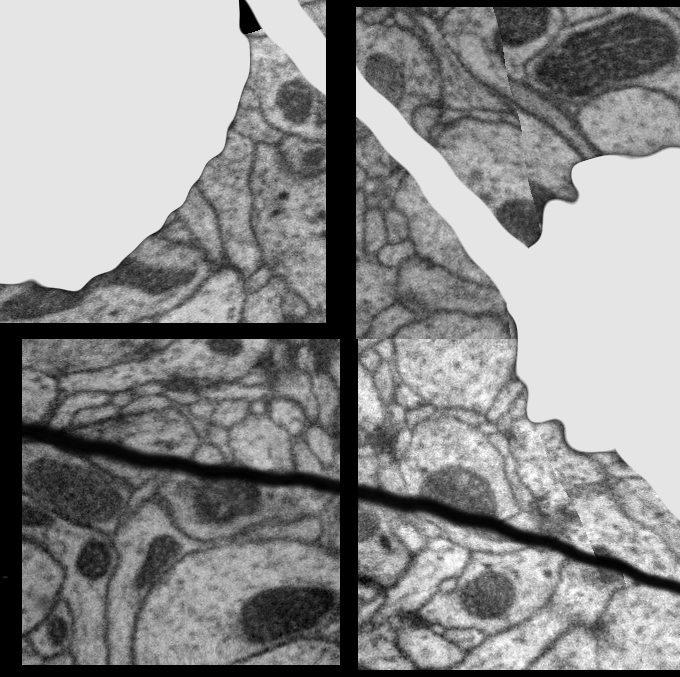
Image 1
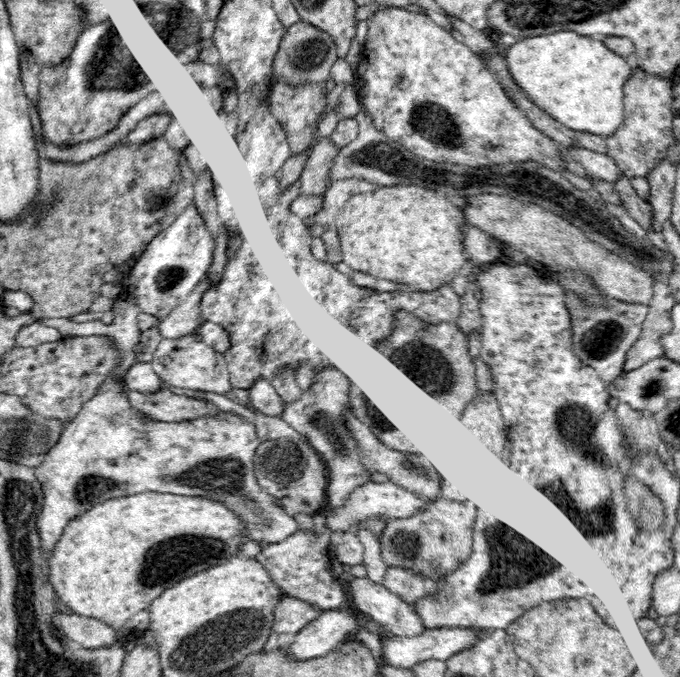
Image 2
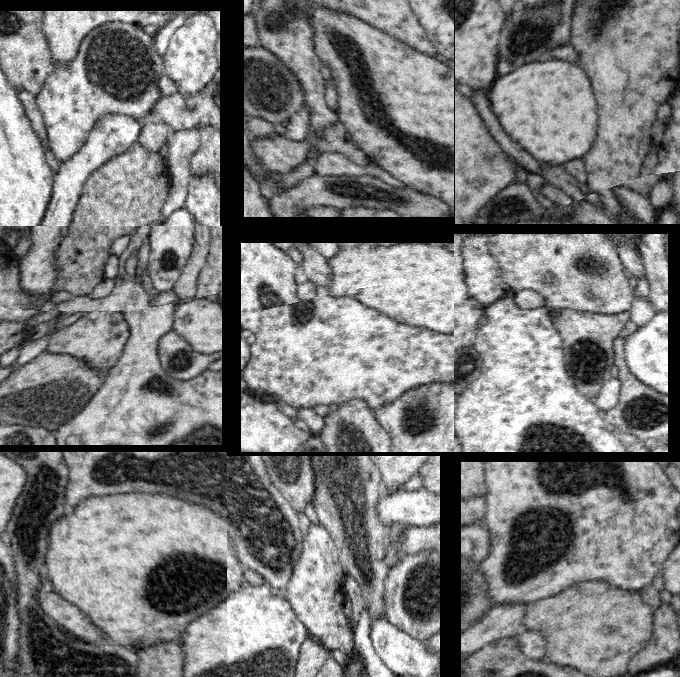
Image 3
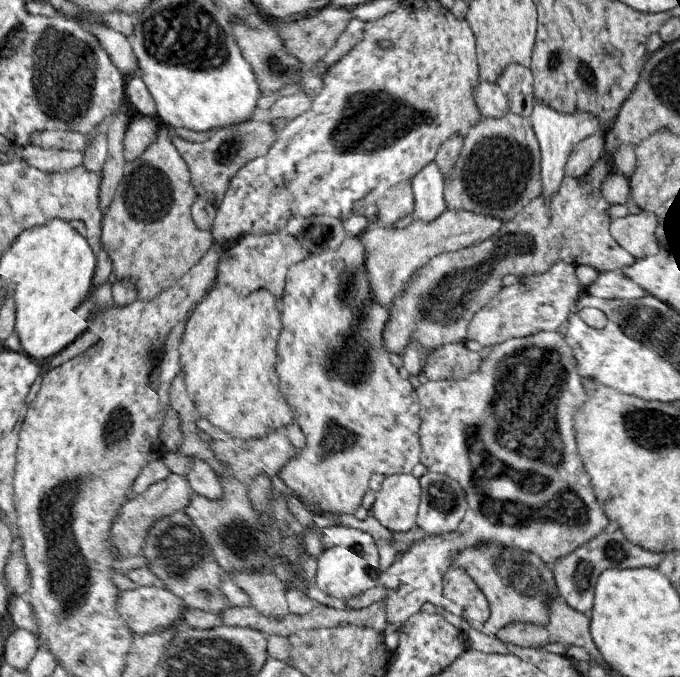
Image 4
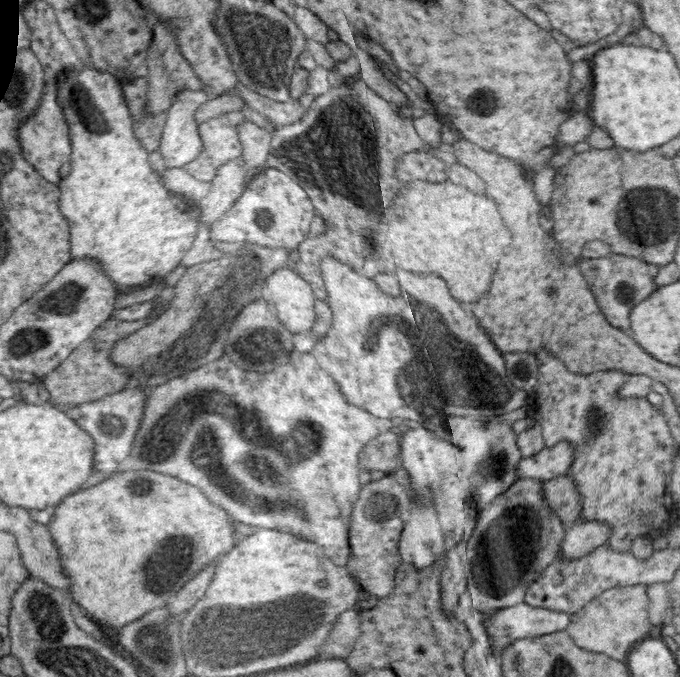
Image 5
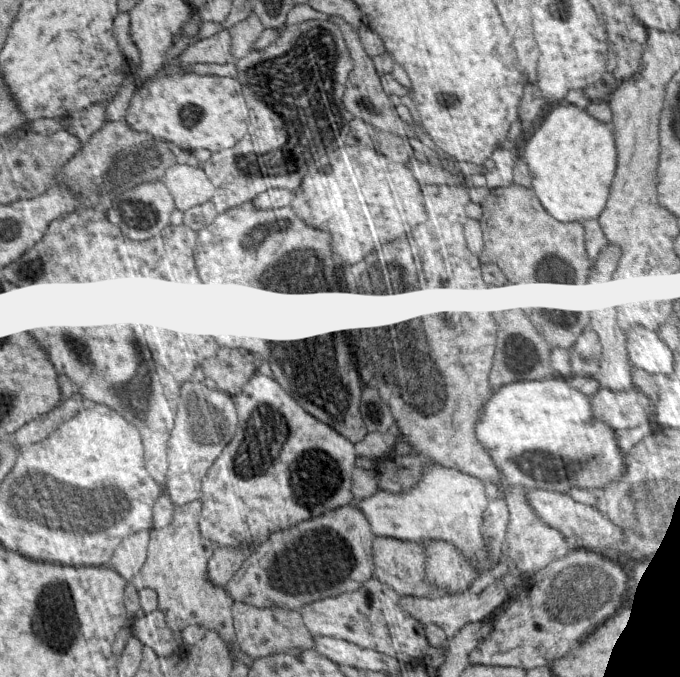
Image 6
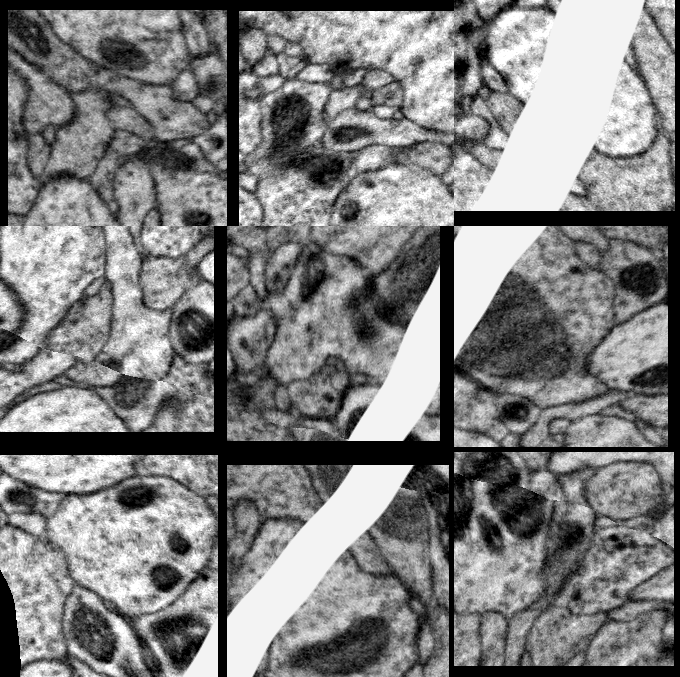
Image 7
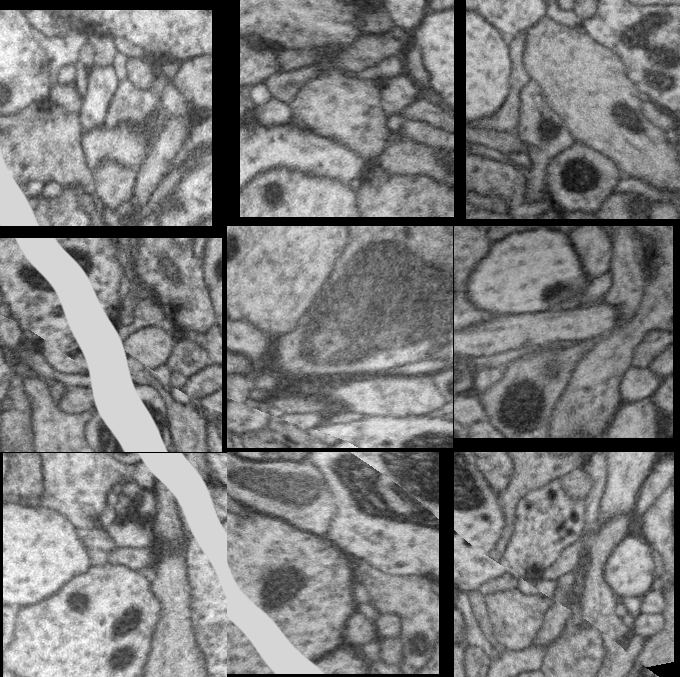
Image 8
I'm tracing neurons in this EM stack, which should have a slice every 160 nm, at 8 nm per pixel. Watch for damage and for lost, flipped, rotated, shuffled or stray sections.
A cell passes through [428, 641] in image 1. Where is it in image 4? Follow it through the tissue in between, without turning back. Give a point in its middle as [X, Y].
[557, 135]

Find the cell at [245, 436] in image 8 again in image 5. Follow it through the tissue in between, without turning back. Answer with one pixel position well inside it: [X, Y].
[381, 454]

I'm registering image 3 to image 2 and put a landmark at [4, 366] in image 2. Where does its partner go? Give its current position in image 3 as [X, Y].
[44, 334]

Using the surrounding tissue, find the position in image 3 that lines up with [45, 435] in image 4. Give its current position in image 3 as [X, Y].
[420, 78]

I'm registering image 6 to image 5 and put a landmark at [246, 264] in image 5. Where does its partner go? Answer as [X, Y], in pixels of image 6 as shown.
[158, 148]

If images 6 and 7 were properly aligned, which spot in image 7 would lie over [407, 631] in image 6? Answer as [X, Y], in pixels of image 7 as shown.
[655, 552]

